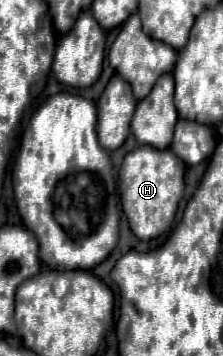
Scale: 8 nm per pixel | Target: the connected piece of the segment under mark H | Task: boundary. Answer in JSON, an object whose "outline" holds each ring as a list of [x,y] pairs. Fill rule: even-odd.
{"outline":[[[139,146],[123,158],[119,170],[119,192],[121,192],[121,206],[131,232],[147,242],[165,234],[177,212],[177,204],[183,196],[183,174],[185,164],[171,152],[171,150],[157,150],[151,146]]]}

